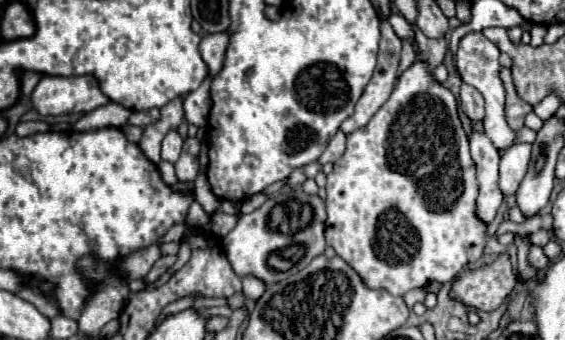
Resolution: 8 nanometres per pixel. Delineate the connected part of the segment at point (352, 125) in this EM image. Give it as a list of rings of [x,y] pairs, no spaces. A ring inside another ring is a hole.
[[[381,20],[381,42],[373,78],[365,86],[365,92],[361,94],[355,106],[355,112],[341,124],[341,132],[351,134],[353,130],[363,128],[371,120],[371,116],[387,102],[397,80],[399,56],[401,56],[401,40],[393,32],[389,20]]]

